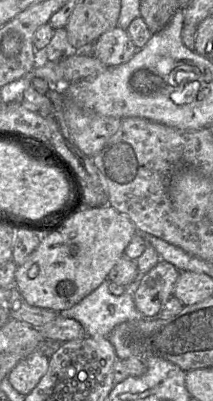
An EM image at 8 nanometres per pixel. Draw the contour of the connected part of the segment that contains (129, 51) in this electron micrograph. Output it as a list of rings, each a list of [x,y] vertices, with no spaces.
[[[117,25],[101,34],[91,45],[91,54],[107,67],[115,67],[127,62],[137,50],[127,30]]]

